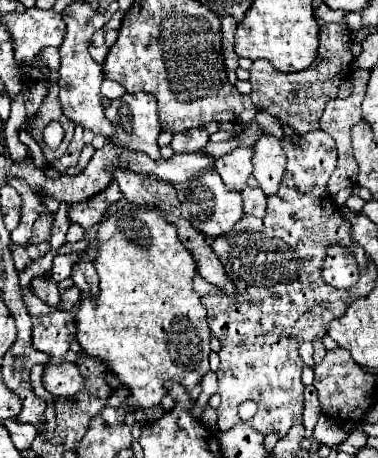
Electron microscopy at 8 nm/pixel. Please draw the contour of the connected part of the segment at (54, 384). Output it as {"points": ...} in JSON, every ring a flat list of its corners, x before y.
{"points":[[68,362,44,366,42,382,50,394,56,394,60,398,72,398,84,386,80,370,76,368,76,364]]}

